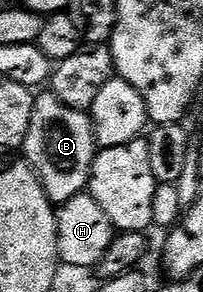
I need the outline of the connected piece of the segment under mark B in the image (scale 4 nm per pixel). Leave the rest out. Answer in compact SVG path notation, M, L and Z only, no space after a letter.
M42 93L35 97L32 120L21 149L26 150L25 161L38 175L50 201L61 204L89 187L94 155L100 147L94 138L94 126L87 111L68 108L68 104L64 104L56 95Z

